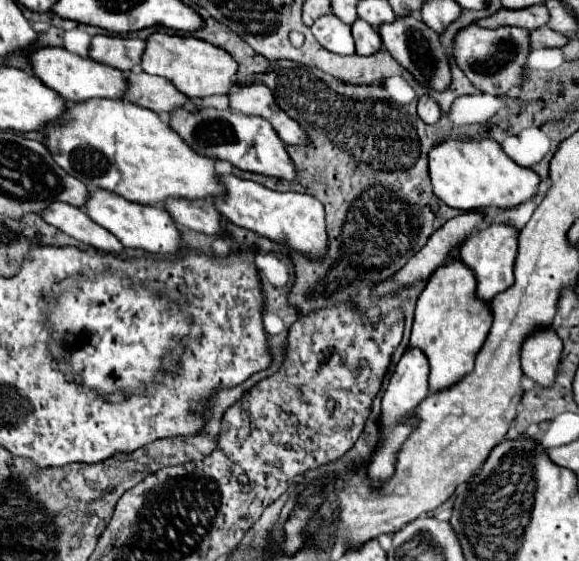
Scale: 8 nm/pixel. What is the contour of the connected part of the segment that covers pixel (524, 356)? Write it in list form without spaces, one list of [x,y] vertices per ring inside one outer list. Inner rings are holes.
[[[553,329],[531,333],[521,349],[521,367],[525,375],[539,387],[551,387],[561,363],[561,351],[563,343]]]

